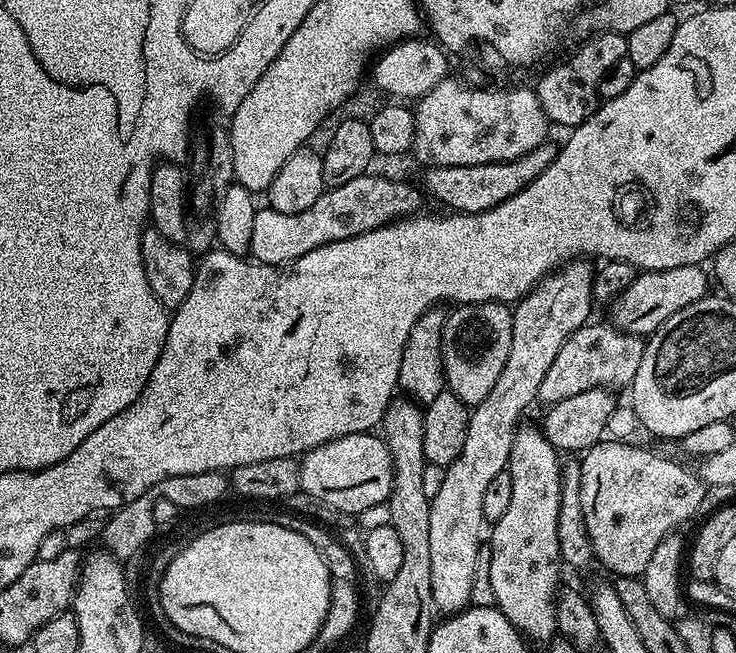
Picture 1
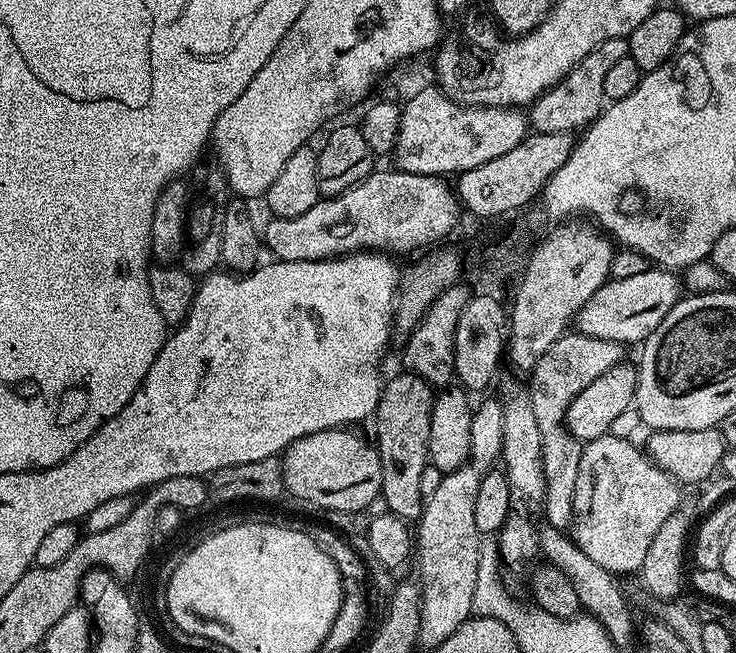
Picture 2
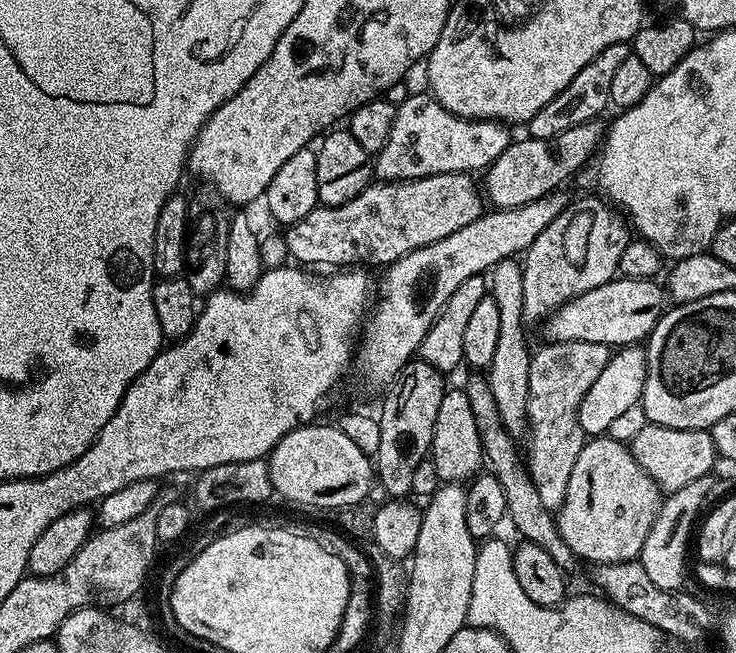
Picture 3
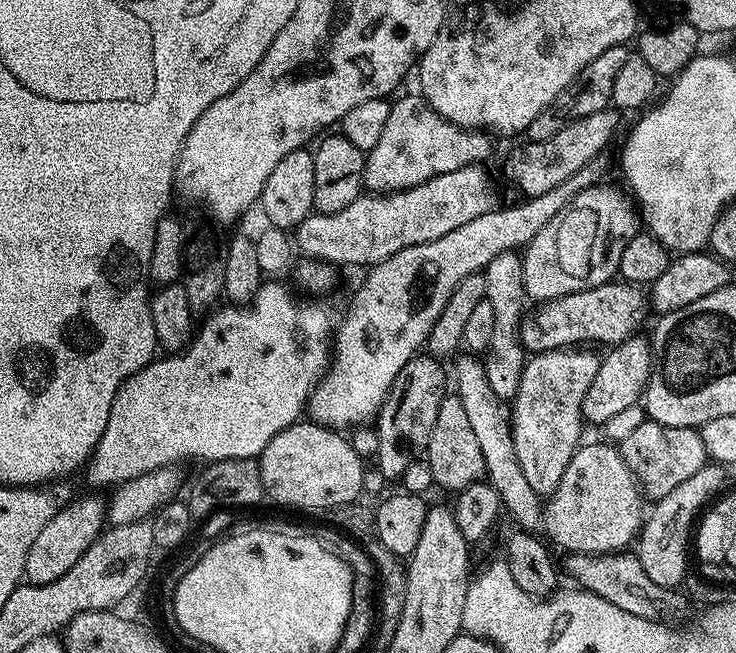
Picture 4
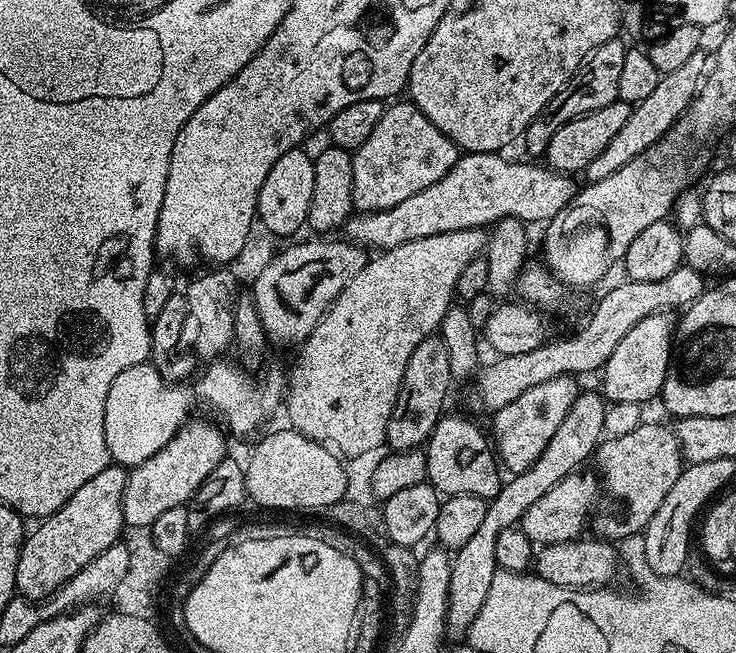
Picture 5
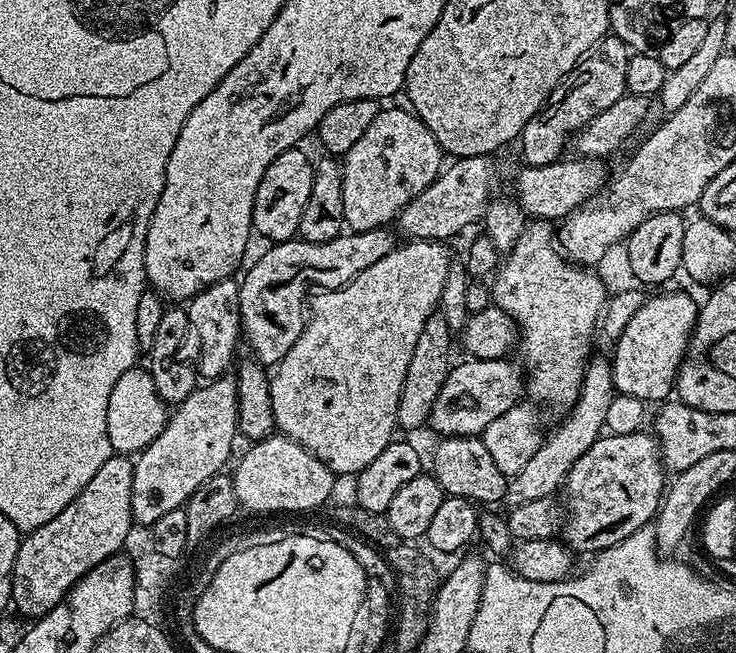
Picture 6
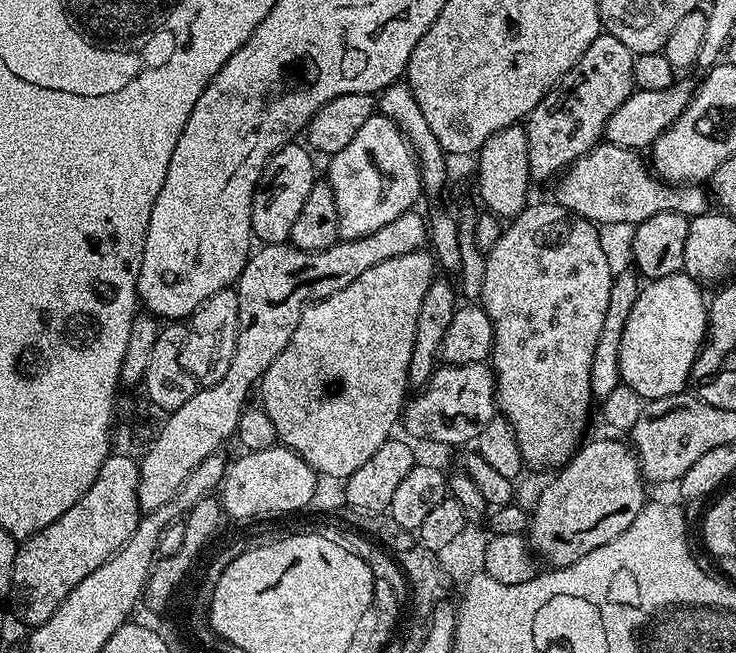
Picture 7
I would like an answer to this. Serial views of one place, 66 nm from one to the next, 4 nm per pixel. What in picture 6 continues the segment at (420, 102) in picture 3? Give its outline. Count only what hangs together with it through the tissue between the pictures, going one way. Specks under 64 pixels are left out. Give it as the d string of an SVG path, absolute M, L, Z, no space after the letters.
M385 107L380 111L374 122L370 122L366 134L362 134L362 138L358 138L358 142L354 142L354 146L350 146L342 158L342 210L345 225L352 232L365 232L391 225L403 208L418 194L422 194L426 186L433 184L442 171L446 156L440 143L415 112L404 108Z

